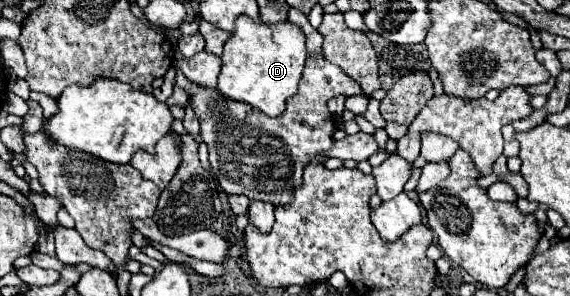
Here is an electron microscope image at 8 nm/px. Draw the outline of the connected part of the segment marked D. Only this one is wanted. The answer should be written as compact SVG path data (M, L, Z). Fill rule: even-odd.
M238 17L236 31L224 45L218 91L224 97L258 107L268 117L278 117L284 111L286 99L298 91L306 55L304 33L296 25L290 25L290 21L266 25L256 23L250 17Z

